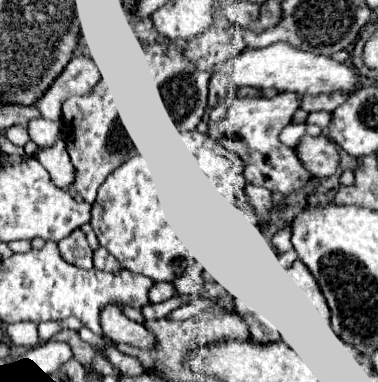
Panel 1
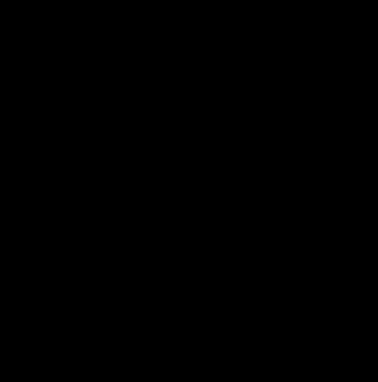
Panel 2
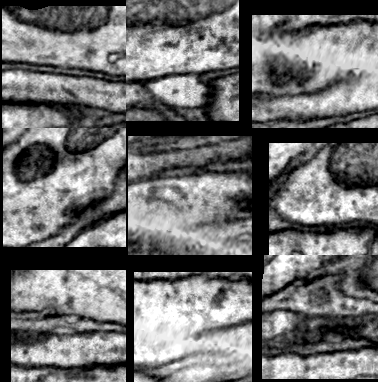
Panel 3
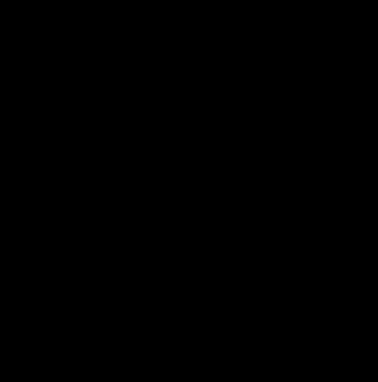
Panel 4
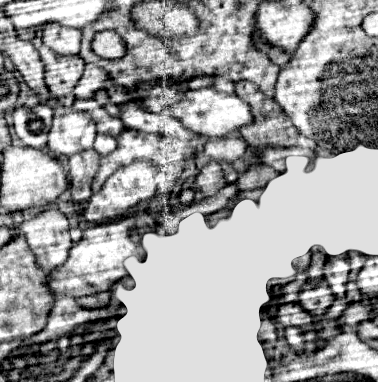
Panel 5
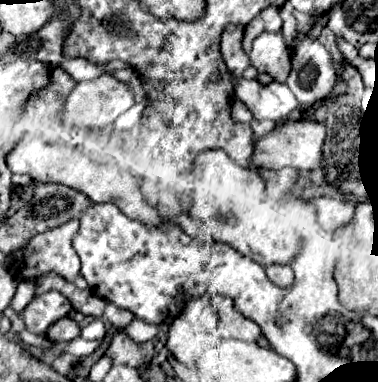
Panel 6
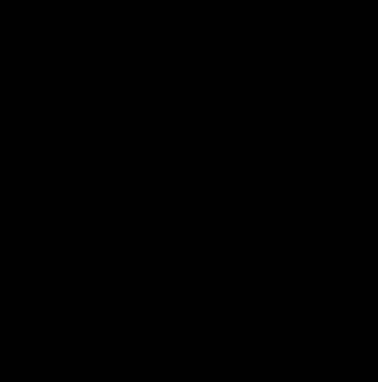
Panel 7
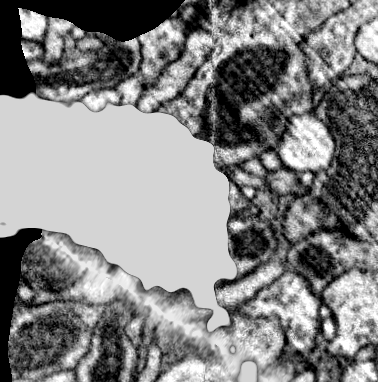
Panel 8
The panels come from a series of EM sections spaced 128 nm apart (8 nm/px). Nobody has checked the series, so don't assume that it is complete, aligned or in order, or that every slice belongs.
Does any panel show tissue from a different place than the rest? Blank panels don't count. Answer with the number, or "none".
3

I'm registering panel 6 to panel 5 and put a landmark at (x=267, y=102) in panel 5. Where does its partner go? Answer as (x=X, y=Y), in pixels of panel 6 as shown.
(x=68, y=92)

